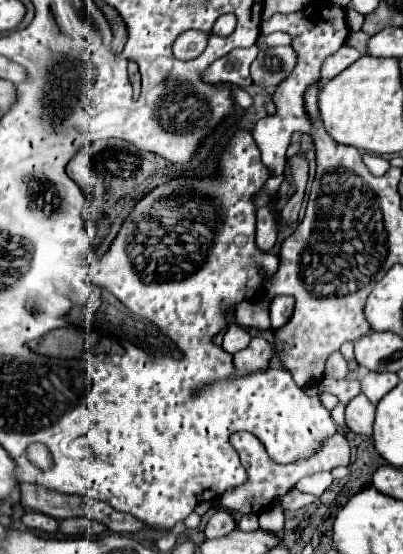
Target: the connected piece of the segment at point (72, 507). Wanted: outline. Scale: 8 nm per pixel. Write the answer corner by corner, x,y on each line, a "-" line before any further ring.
32,482
20,484
20,504
28,510
38,510
58,520
76,518
76,516
94,518
106,524
112,532
136,532
136,530
146,528
140,522
136,522
136,518
116,512
112,506
106,506
104,502
80,498
80,496
66,496
66,494
58,494
52,490
48,492
46,488
38,484
34,486

